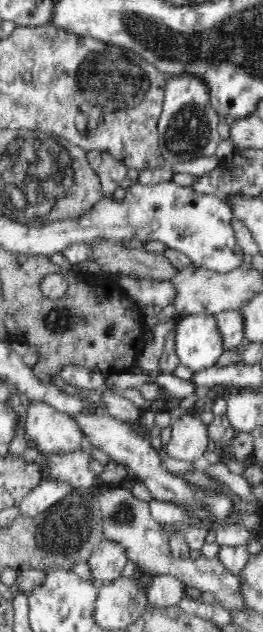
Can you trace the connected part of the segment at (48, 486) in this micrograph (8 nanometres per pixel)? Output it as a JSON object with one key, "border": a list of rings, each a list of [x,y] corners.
{"border":[[[41,481],[22,499],[19,511],[26,517],[36,517],[63,500],[69,490],[66,482]]]}

